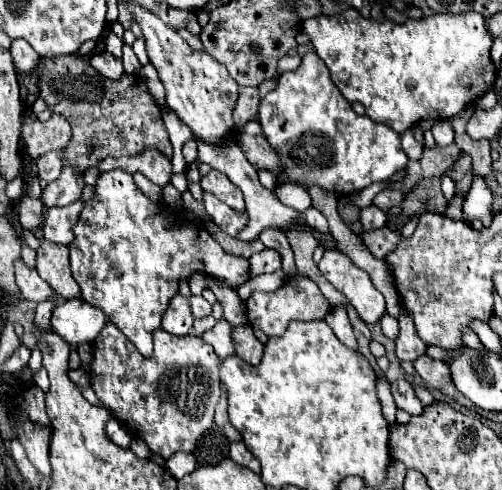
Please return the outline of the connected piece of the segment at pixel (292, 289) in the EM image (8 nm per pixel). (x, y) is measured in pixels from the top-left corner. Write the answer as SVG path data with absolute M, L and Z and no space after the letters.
M292 276L286 280L284 286L280 286L274 292L252 292L246 300L246 316L254 328L260 328L266 336L282 336L286 332L288 322L292 320L322 320L326 314L330 314L332 306L328 298L318 290L318 286L304 278L304 276Z

